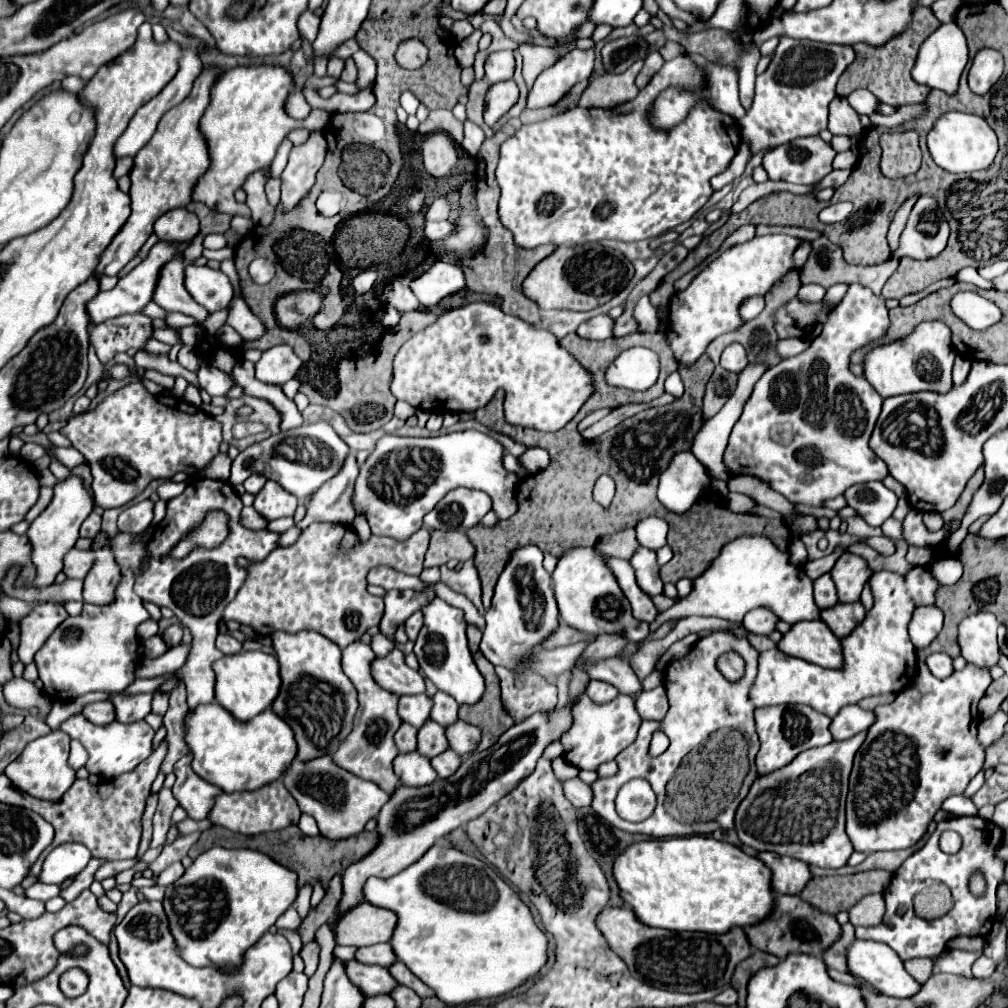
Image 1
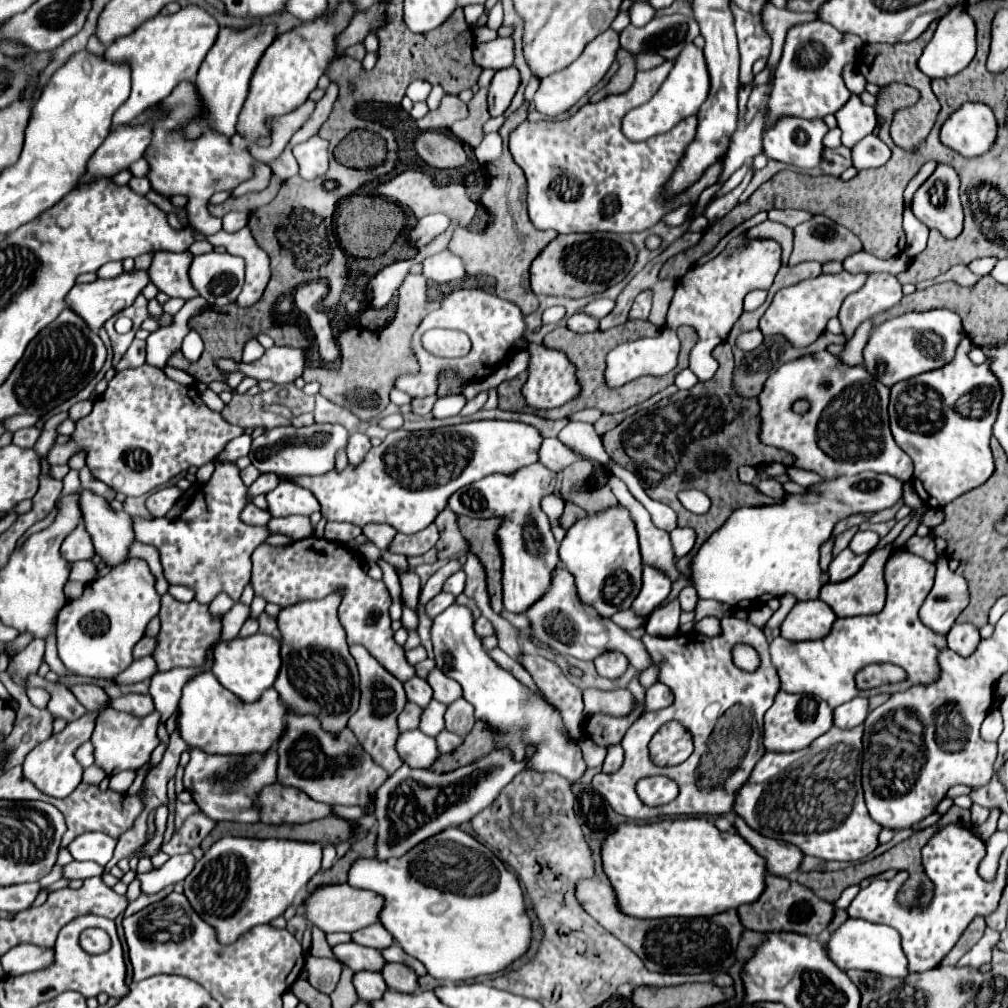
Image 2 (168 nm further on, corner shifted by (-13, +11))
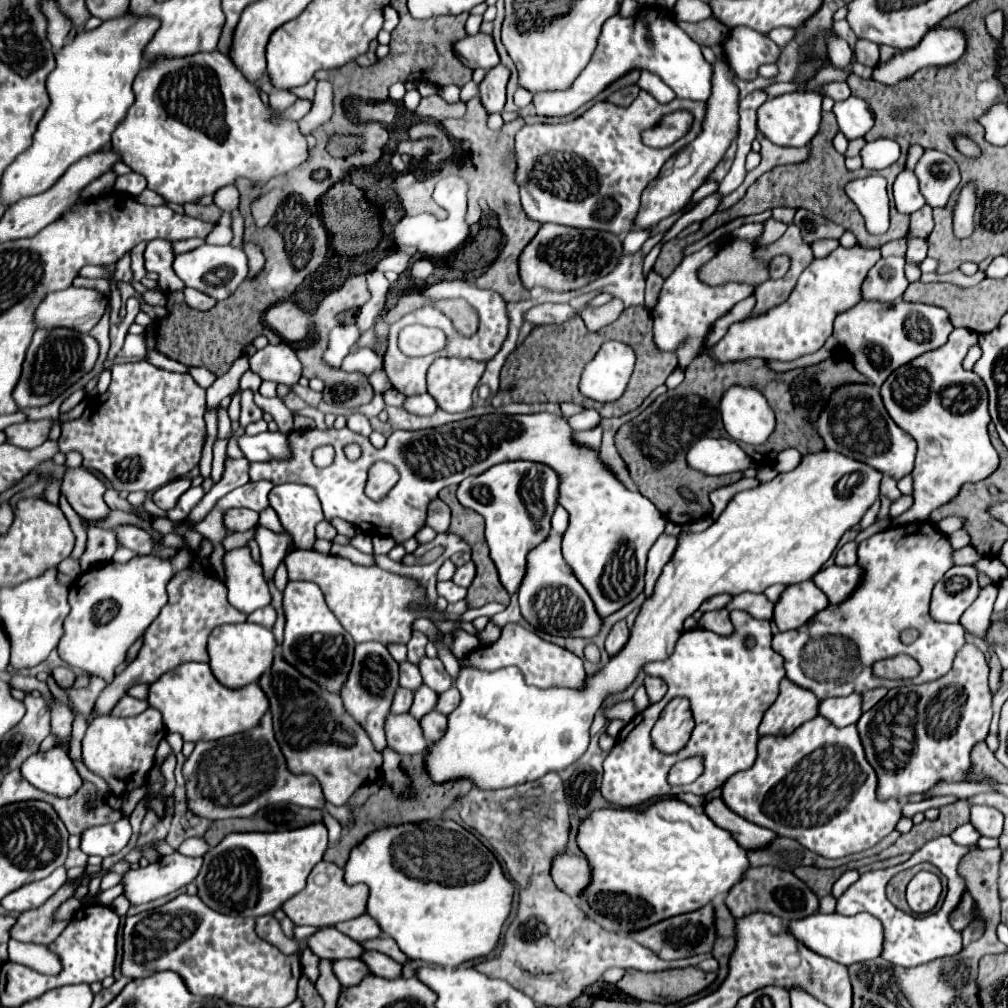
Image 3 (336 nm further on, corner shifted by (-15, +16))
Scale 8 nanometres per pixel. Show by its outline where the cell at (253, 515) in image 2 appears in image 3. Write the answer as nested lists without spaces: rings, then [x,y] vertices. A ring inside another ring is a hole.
[[[233,508],[233,510],[227,510],[223,516],[223,524],[229,532],[247,532],[257,524],[257,520],[259,520],[259,514],[247,508]]]

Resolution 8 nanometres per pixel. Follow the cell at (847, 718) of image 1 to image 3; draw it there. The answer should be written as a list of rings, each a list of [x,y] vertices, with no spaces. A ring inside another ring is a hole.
[[[841,696],[841,698],[825,698],[819,702],[819,716],[825,716],[835,726],[843,728],[849,724],[857,724],[861,718],[861,696]]]

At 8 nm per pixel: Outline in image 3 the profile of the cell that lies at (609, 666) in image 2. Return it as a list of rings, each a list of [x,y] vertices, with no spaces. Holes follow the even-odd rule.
[[[619,620],[619,622],[611,628],[611,632],[609,632],[607,640],[605,640],[605,650],[607,650],[607,654],[609,654],[609,656],[617,654],[617,652],[625,646],[627,640],[629,640],[627,622],[625,622],[625,620]]]

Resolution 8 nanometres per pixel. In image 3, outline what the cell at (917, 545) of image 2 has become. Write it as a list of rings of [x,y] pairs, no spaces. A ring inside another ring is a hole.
[[[971,546],[961,548],[961,550],[955,552],[955,564],[977,564],[981,558],[983,556],[975,548],[971,548]]]

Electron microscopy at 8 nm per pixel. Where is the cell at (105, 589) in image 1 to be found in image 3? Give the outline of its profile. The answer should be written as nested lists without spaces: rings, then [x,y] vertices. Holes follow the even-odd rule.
[[[65,466],[65,476],[61,484],[61,494],[69,500],[73,510],[85,520],[99,520],[109,514],[109,508],[103,500],[105,484],[87,468],[69,468]]]

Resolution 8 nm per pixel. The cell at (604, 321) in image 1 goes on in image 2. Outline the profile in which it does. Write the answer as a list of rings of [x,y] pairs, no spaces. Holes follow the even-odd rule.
[[[577,313],[577,315],[569,317],[567,327],[575,333],[591,333],[591,331],[599,329],[599,319],[593,315],[587,315],[587,313]]]

